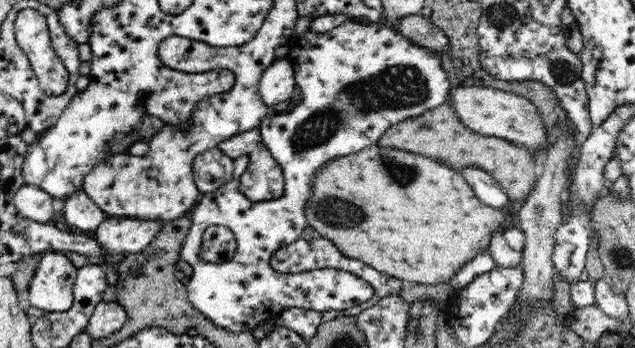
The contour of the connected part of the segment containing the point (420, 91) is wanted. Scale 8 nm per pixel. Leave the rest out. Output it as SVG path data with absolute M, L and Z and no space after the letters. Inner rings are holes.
M359 19L347 20L328 32L321 33L309 30L304 32L302 35L295 35L289 40L289 52L286 54L286 57L293 65L296 85L301 88L303 93L302 101L298 105L292 105L290 110L287 112L271 112L270 115L265 117L258 126L263 147L267 147L271 157L273 157L283 172L284 194L279 196L279 198L269 201L249 201L248 197L241 193L240 179L241 176L247 171L250 159L249 156L238 157L234 161L234 172L233 176L231 176L231 180L229 180L227 184L223 184L221 188L217 188L217 191L202 194L200 200L197 202L197 206L192 217L192 228L189 229L189 234L187 234L185 237L180 250L180 258L183 258L183 260L188 262L191 265L191 268L193 268L193 274L191 275L191 278L188 278L189 282L186 286L186 290L188 291L187 299L191 301L191 304L195 307L195 309L197 309L197 311L203 313L203 315L209 318L209 320L213 321L215 325L231 332L251 332L262 322L269 319L275 320L280 312L283 312L291 307L316 310L322 313L341 312L346 308L355 308L374 296L375 290L365 280L354 276L353 273L347 272L347 270L339 270L339 268L315 268L311 270L305 270L305 272L279 273L272 267L270 260L273 256L273 253L277 252L277 250L281 249L283 246L289 246L289 244L295 242L295 240L301 237L303 230L308 227L307 219L305 219L305 206L307 206L306 202L309 200L310 194L313 194L311 193L311 184L313 184L313 178L315 178L315 174L321 170L321 166L323 166L323 164L327 164L327 162L331 162L331 160L337 160L337 158L341 158L341 156L349 156L349 154L360 152L360 150L371 147L372 145L377 145L378 140L393 125L399 124L407 119L415 118L416 116L423 114L423 112L431 110L432 108L437 108L440 104L443 104L443 102L447 100L447 96L450 92L449 88L451 88L449 76L441 65L441 57L439 54L429 51L429 49L419 47L419 45L413 43L413 41L406 39L405 36L401 34L401 31L397 31L396 29L393 29L393 27L389 27L387 23L383 22L371 23ZM214 225L225 226L234 234L234 237L236 238L236 252L234 257L231 260L225 261L221 264L203 261L201 260L201 257L199 257L203 232L205 232L207 228L213 227Z

